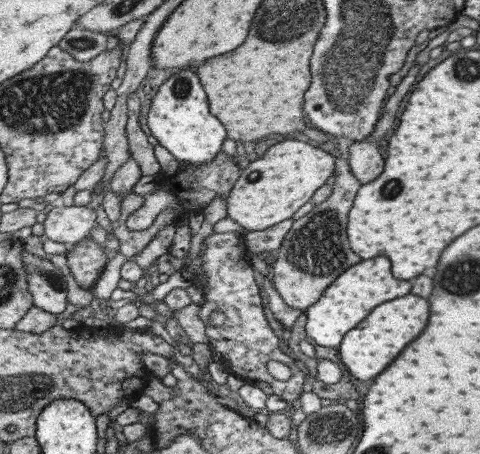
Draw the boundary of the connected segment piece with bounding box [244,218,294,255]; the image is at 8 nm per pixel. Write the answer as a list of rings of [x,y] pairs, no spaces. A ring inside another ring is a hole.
[[[291,218],[283,220],[266,230],[249,231],[245,236],[245,246],[250,253],[261,253],[264,255],[275,254],[282,247],[286,233],[294,224]]]

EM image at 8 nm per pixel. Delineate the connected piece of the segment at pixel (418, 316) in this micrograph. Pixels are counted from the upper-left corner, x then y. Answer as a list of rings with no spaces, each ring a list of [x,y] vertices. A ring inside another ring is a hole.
[[[404,296],[392,302],[384,302],[376,306],[358,328],[350,330],[343,336],[340,346],[337,347],[340,360],[346,365],[352,376],[358,380],[376,378],[428,324],[430,304],[418,296]]]

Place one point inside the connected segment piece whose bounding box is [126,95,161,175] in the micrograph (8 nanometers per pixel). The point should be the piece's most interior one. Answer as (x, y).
(141, 150)

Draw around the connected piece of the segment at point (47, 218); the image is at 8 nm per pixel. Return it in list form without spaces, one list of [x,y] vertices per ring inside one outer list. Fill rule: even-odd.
[[[62,206],[49,207],[45,215],[41,218],[41,227],[44,228],[44,236],[54,242],[62,242],[62,244],[72,244],[73,246],[82,242],[90,234],[90,229],[98,220],[96,211],[91,207],[84,206]]]

